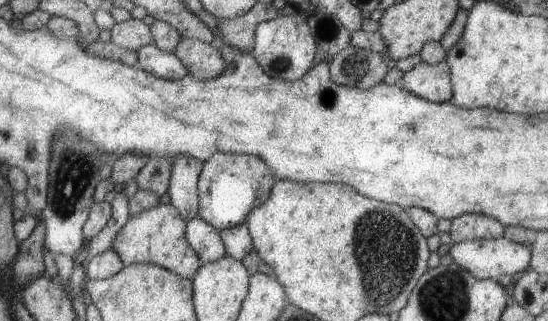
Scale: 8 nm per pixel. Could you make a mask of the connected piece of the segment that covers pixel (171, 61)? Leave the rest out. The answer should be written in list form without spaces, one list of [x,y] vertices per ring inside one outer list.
[[[154,43],[147,44],[135,51],[139,69],[162,80],[177,80],[188,74],[185,66],[173,54],[161,51]]]

